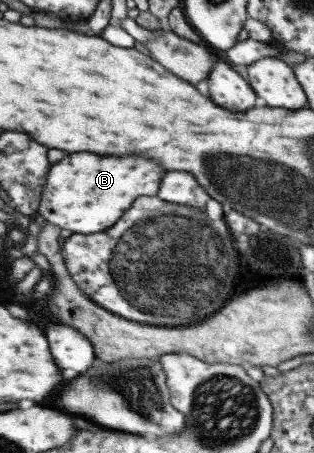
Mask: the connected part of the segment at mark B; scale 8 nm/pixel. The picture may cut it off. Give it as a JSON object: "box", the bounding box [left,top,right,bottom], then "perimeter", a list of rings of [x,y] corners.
{"box":[38,152,164,234],"perimeter":[[[74,152],[64,156],[48,170],[42,190],[38,216],[58,228],[78,234],[94,234],[112,226],[120,214],[130,208],[136,196],[154,196],[164,170],[156,160],[140,156],[94,156],[90,152]]]}

